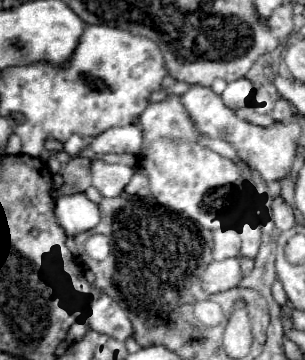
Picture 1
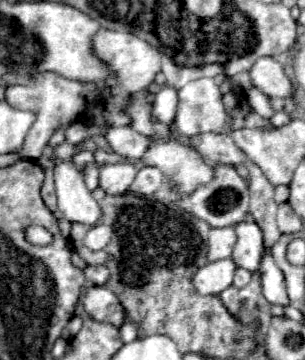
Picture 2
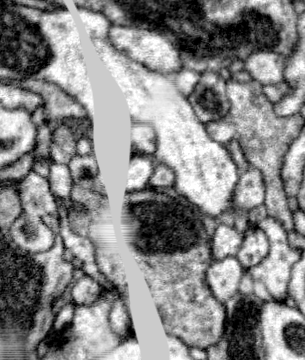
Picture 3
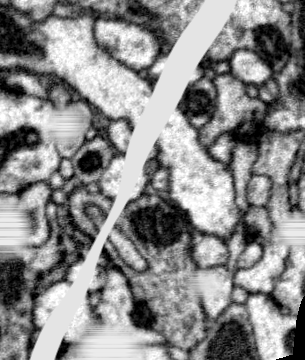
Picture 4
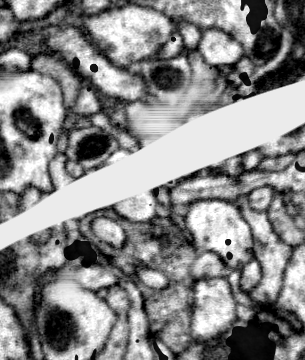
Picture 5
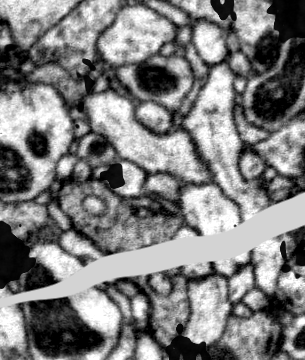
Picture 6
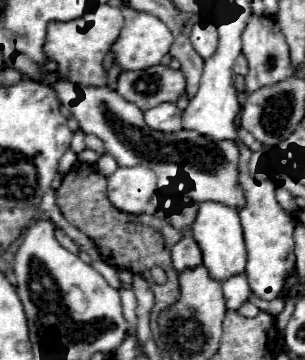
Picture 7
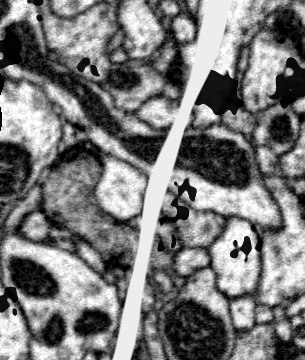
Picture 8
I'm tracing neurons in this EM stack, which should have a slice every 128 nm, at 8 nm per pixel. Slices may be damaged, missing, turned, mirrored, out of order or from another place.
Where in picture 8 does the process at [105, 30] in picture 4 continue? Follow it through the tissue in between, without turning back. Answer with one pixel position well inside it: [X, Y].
[144, 32]

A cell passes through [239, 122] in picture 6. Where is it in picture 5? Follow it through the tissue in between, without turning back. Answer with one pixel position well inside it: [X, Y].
[279, 164]

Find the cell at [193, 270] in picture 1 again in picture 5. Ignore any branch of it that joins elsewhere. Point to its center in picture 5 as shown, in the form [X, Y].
[157, 244]

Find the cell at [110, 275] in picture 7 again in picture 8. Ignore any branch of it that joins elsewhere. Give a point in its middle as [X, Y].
[92, 258]

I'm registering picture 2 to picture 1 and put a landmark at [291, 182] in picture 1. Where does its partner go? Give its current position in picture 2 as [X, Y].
[291, 182]

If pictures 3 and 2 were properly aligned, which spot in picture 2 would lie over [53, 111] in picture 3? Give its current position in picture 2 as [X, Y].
[67, 107]

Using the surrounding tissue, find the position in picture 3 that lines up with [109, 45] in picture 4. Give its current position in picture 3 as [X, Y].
[126, 48]

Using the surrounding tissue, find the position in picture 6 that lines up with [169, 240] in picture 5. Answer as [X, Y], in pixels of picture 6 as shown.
[155, 212]

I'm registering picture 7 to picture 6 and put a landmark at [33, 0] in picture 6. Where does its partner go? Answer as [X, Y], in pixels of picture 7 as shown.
[34, 3]

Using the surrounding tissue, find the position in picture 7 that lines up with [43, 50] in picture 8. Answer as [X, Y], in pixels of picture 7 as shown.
[51, 52]

